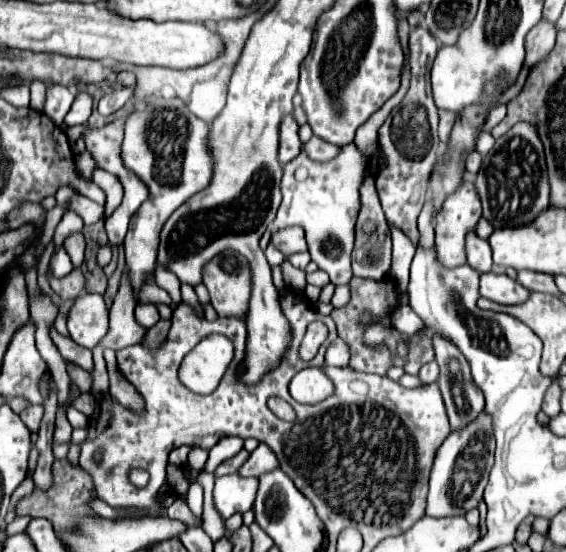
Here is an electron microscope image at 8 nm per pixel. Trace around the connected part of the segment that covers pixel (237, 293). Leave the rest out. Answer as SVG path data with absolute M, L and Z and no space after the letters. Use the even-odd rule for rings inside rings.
M224 250L202 268L202 282L208 288L210 304L218 316L246 316L250 300L248 260Z

